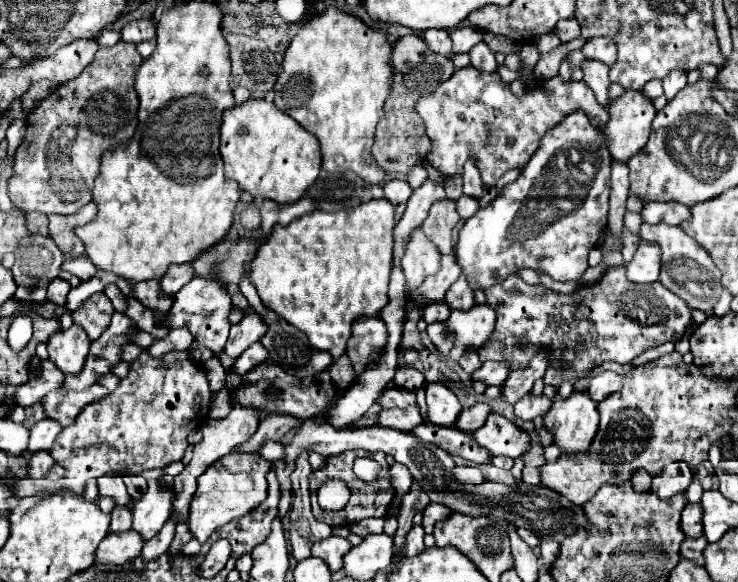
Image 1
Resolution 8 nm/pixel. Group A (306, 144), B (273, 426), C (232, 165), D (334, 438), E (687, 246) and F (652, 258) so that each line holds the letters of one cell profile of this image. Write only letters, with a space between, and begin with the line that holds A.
A C
B
D
E
F

